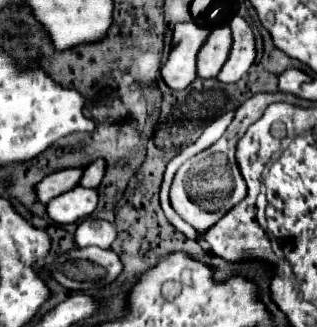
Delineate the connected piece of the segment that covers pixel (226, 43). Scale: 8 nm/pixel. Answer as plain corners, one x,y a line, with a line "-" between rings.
220,26
212,30
206,44
198,52
198,76
216,78
230,54
230,26

